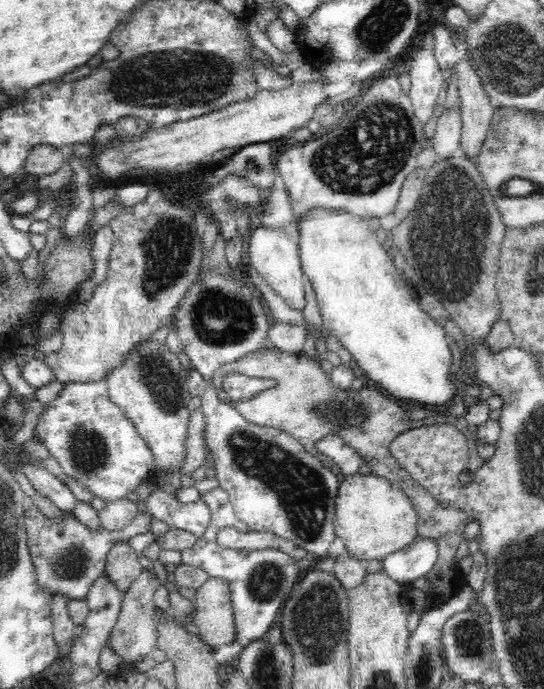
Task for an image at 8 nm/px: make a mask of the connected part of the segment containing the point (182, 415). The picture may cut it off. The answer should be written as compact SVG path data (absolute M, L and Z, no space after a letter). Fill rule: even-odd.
M148 338L130 352L123 364L112 368L104 382L110 401L120 408L152 452L154 467L166 474L180 471L187 458L186 426L189 425L188 403L192 397L187 384L188 374L180 355L172 353L165 344Z

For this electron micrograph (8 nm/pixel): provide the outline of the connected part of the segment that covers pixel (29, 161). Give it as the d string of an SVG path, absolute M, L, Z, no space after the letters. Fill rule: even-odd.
M38 145L30 150L22 167L38 177L54 174L66 163L66 151L52 145Z

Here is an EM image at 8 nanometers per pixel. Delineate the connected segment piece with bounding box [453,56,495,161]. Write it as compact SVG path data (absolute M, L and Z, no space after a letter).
M461 56L460 62L456 64L454 73L458 78L458 91L461 100L461 154L476 161L482 142L488 134L490 122L494 114L494 106L483 90L481 78L474 72L467 56Z

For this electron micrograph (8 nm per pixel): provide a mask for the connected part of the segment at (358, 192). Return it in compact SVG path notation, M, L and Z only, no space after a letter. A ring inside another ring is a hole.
M391 75L383 80L376 78L366 94L356 105L350 106L350 110L345 111L335 127L322 131L311 141L290 142L286 148L277 150L275 165L290 195L294 213L288 231L297 238L298 220L306 212L314 211L314 208L333 208L364 219L381 219L394 212L406 178L420 166L417 162L418 154L429 145L424 137L424 125L415 115L411 98L403 91L399 78Z

